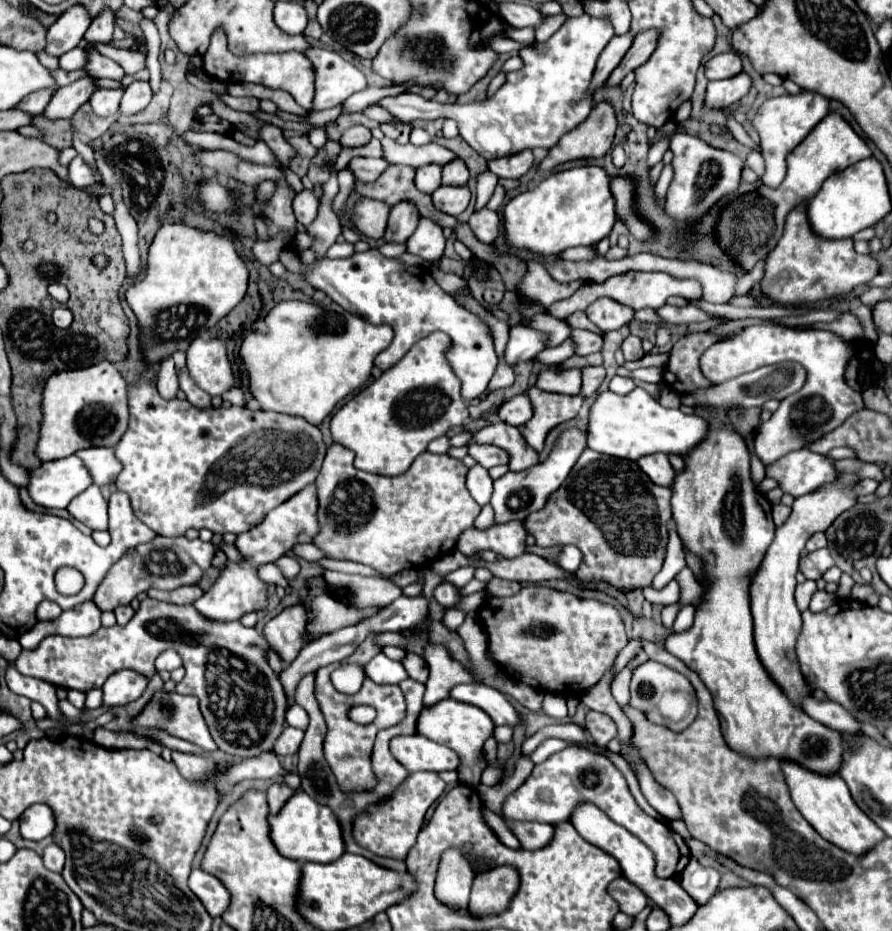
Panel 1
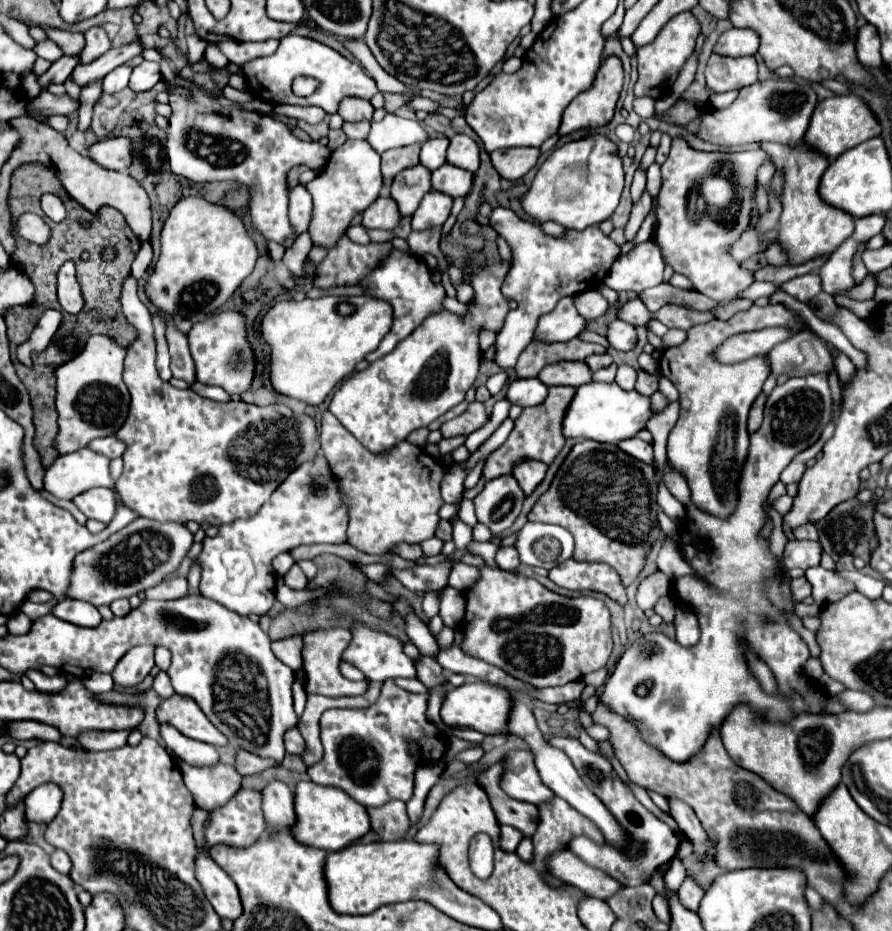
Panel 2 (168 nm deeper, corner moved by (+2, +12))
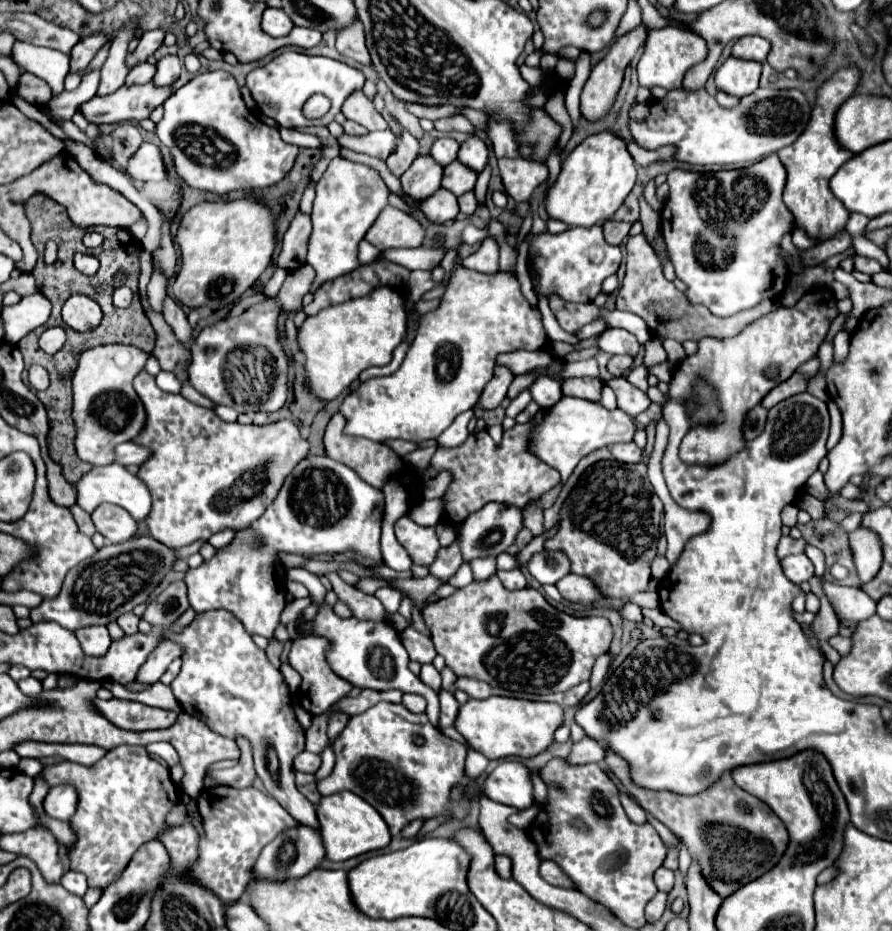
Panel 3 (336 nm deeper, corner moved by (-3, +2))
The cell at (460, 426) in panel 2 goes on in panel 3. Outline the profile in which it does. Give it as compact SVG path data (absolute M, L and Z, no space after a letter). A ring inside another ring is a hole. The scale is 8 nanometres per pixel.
M539 410L533 416L533 420L529 420L527 424L517 424L515 428L505 430L503 444L501 448L495 448L495 450L487 430L481 430L479 434L469 434L461 446L455 446L455 448L439 446L431 460L431 466L440 473L424 484L423 497L436 499L445 493L447 504L445 504L443 518L455 526L463 522L471 512L477 512L481 506L485 506L491 500L497 500L503 504L515 504L523 508L527 502L555 488L561 482L561 474L545 466L545 462L541 462L535 454L529 454L529 430L533 430L533 426L541 422L541 418L545 418L545 410ZM441 470L444 471L441 472ZM447 470L453 472L453 482L451 482L452 474ZM448 486L449 490L445 492Z

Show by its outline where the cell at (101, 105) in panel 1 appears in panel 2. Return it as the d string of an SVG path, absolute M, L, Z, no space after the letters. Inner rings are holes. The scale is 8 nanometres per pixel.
M128 64L114 68L114 70L104 78L104 94L116 94L116 92L124 90L124 88L128 86L130 74L132 74L132 66L128 66Z

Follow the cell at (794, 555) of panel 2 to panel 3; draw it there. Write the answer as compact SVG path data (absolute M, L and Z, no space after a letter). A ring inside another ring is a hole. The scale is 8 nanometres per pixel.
M797 554L797 556L787 556L781 560L785 576L793 584L801 584L805 580L813 578L813 562L807 558L807 554Z

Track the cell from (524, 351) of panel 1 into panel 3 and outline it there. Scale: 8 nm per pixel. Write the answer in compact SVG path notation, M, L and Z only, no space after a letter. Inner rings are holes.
M593 320L593 322L585 324L581 330L577 330L575 336L577 336L577 340L587 340L587 338L593 338L593 336L601 334L605 330L605 326L607 326L605 320Z

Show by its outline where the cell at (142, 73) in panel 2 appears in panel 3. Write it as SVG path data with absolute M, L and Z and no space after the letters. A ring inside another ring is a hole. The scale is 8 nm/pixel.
M165 56L165 58L161 58L157 62L157 74L153 76L151 82L155 86L171 86L179 78L181 66L183 66L183 60L177 58L177 56Z

